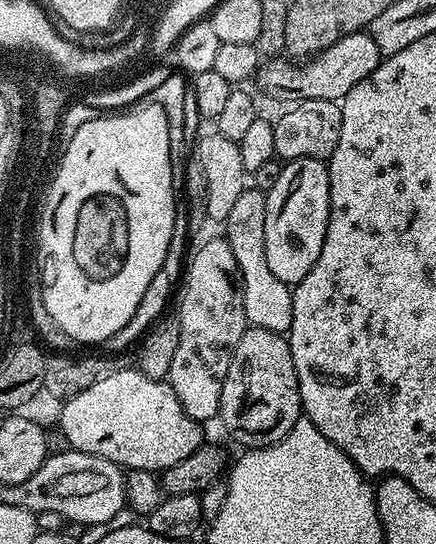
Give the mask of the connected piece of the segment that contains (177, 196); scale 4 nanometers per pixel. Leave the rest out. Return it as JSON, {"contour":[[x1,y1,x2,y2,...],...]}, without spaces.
{"contour":[[184,114,171,115,168,131,170,132,170,144,172,145,172,155,170,156,170,164,172,165,172,195,176,203,174,204,174,232,170,236,170,248,166,252,166,260,162,260,162,268,158,268,158,272,154,272,154,280,150,280,150,288,146,288,146,293,142,295,142,301,138,304,138,308,134,312,134,316,130,316,130,320,122,328,118,328,118,332,114,332,114,336,110,336,103,343,103,349,109,355,121,355,129,348,135,347,145,334,140,331,140,326,144,326,144,322,148,322,148,318,152,318,152,314,165,313,168,306,168,294,170,286,181,281,186,265,186,253,184,249,188,246,188,158,190,162,190,138,188,142,188,118]]}

